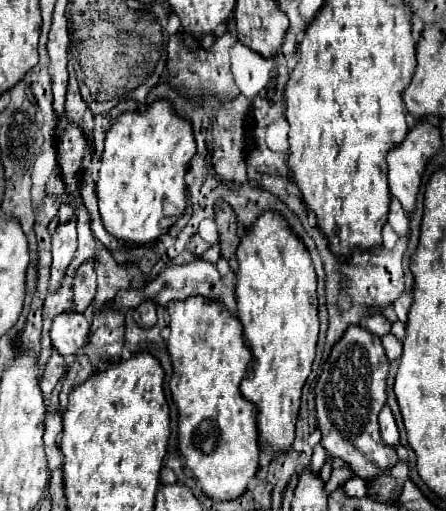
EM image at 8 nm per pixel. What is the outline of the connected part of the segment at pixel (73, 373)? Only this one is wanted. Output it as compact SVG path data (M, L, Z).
M85 354L73 356L73 362L69 364L65 380L61 384L61 394L59 394L59 400L61 400L59 408L61 408L61 412L65 412L65 408L67 408L67 396L69 396L71 388L83 384L91 374L93 374L93 366L91 366L89 358Z

